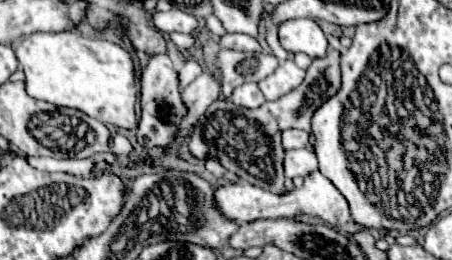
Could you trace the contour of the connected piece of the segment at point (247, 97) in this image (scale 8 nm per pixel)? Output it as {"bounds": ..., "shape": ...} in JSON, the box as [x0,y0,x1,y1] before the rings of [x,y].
{"bounds":[232,83,264,107],"shape":[[[244,83],[234,91],[232,101],[242,107],[260,107],[264,103],[264,95],[256,83]]]}

